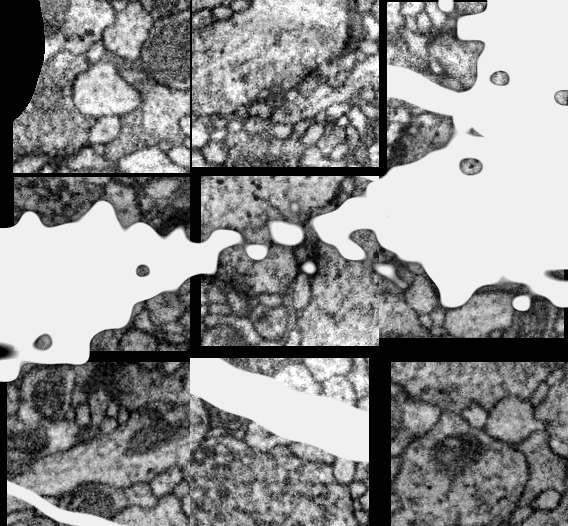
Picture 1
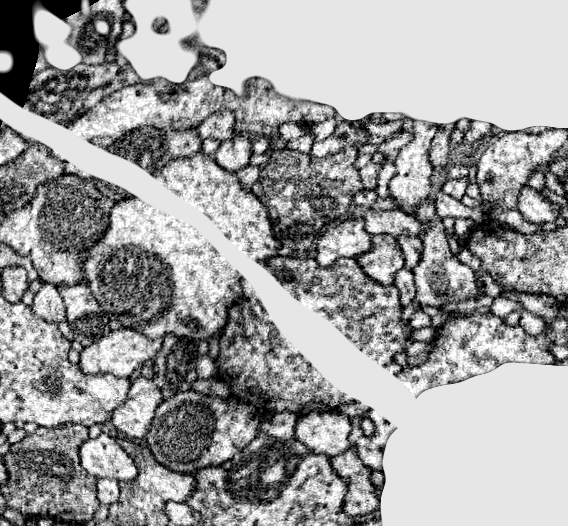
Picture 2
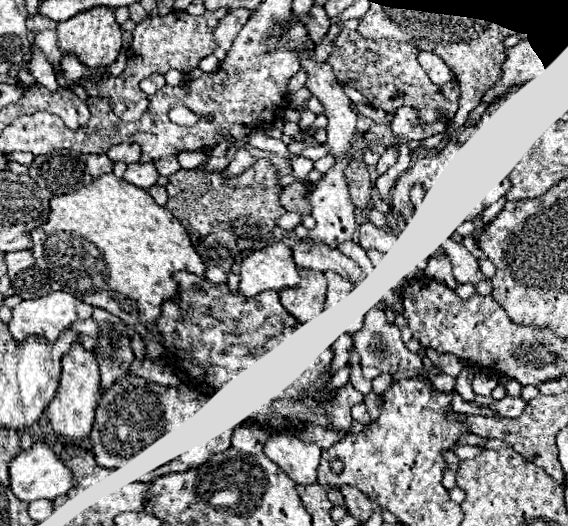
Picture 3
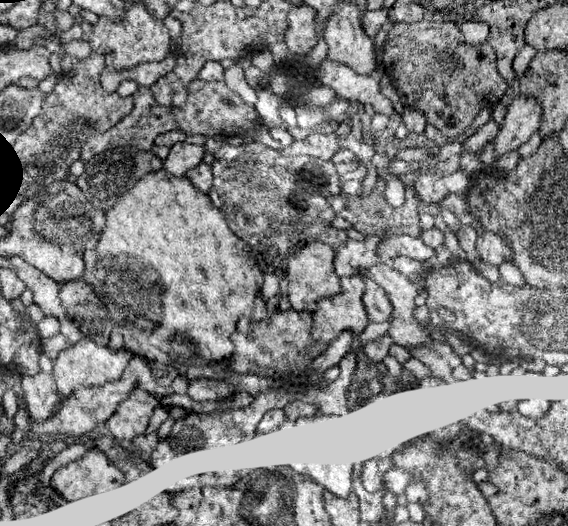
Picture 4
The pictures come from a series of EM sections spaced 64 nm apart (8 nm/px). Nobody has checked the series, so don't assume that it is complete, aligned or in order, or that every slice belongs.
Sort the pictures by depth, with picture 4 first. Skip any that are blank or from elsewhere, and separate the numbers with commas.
4, 3, 2, 1

